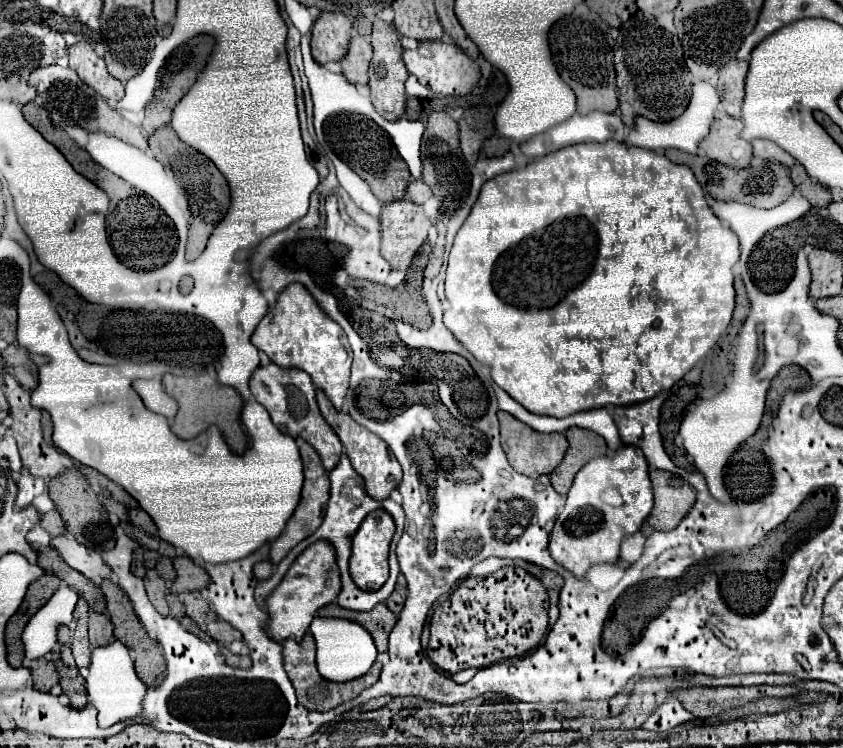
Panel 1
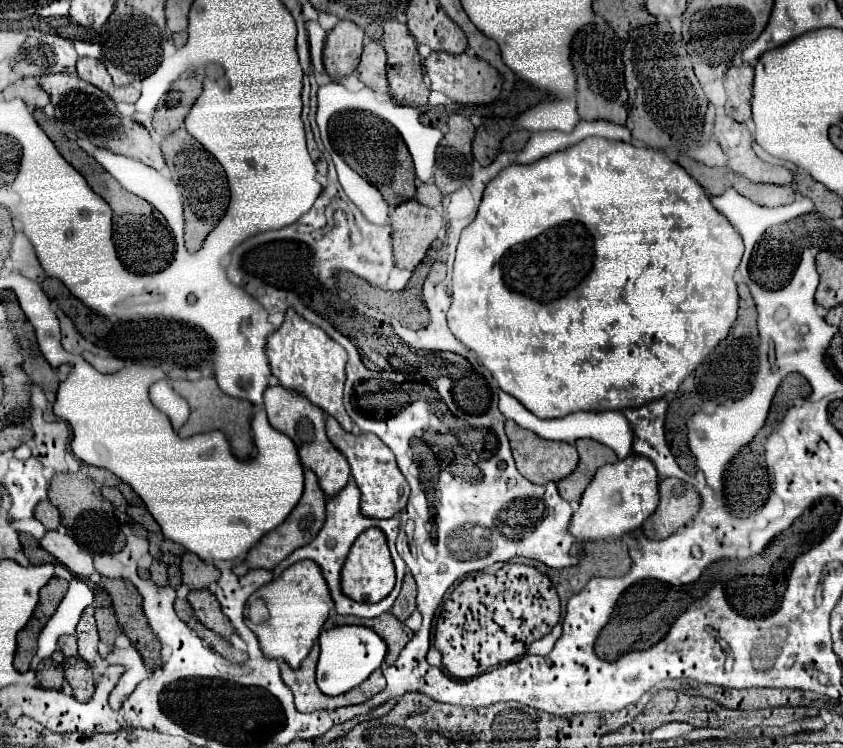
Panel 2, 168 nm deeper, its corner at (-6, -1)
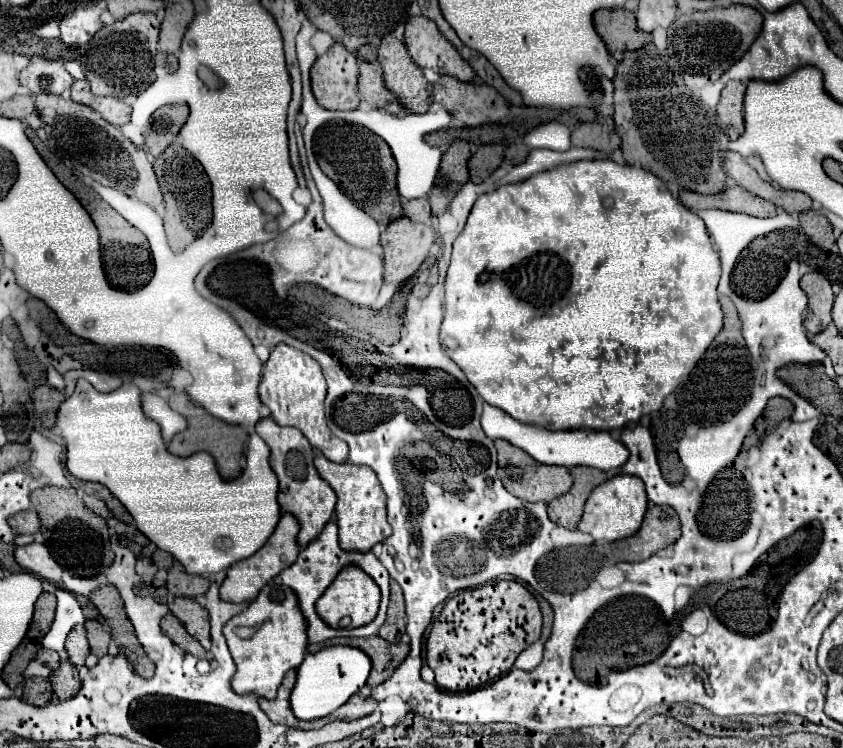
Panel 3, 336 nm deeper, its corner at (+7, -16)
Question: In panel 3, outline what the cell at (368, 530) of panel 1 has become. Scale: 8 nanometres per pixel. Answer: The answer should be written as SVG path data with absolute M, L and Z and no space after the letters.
M348 564L340 570L340 574L328 586L324 596L316 602L316 608L320 612L320 618L326 624L332 624L332 628L338 628L340 620L346 616L350 618L350 628L356 628L374 620L378 604L380 604L380 586L376 586L376 582L362 568L358 568L356 564Z

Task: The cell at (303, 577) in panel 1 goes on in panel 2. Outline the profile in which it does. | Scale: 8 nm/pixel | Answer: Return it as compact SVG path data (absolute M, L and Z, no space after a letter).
M299 561L287 567L275 581L263 585L251 599L263 599L269 609L269 619L265 623L255 625L249 619L245 623L257 635L263 655L269 659L283 659L289 667L297 669L315 645L323 623L333 609L333 599L319 567L313 561Z

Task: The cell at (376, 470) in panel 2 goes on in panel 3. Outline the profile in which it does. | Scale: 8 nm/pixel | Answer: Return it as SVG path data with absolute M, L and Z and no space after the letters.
M316 454L316 470L318 474L334 488L338 496L336 516L340 528L340 546L344 550L370 550L374 544L382 542L392 534L392 528L386 518L386 494L378 482L378 476L368 466L356 466L350 462L332 462L322 454Z

